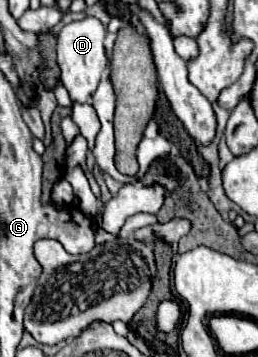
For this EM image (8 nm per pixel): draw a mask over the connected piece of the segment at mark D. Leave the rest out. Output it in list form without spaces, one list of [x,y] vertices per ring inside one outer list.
[[[83,17],[81,21],[73,21],[65,25],[57,35],[57,63],[61,67],[61,81],[69,91],[71,99],[77,103],[85,103],[91,97],[95,85],[99,85],[101,71],[109,63],[105,57],[103,39],[105,39],[105,27],[95,17]]]

